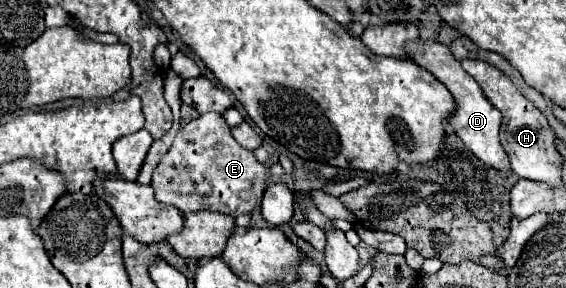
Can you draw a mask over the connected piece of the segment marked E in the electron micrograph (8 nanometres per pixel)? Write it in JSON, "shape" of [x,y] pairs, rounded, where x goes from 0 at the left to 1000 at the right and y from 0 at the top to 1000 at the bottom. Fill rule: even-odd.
{"shape":[[[366,389],[316,451],[299,528],[270,590],[267,653],[274,660],[277,694],[302,708],[327,743],[376,729],[419,757],[422,743],[443,743],[443,729],[461,708],[472,653],[472,583],[443,521],[415,493],[390,396]]]}

